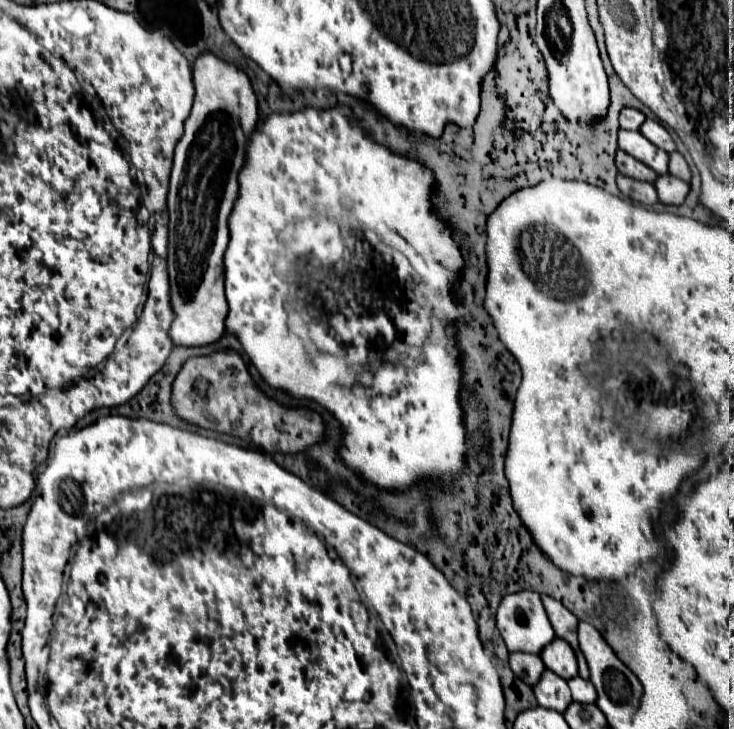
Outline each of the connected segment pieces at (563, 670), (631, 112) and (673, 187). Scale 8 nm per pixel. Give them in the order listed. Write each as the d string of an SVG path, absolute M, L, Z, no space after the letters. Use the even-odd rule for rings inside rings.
M555 638L551 644L547 644L541 652L541 658L545 662L545 666L549 670L553 670L555 674L559 674L561 678L569 680L569 678L575 678L577 676L577 660L575 660L575 652L573 648L561 640L561 638Z
M623 108L621 116L619 116L619 124L623 130L639 130L639 126L645 122L643 112L635 110L635 108Z
M665 174L665 176L659 176L655 180L655 188L657 188L657 194L659 194L659 202L663 204L683 204L685 196L689 194L689 184L683 182L681 178L675 178L671 174Z

